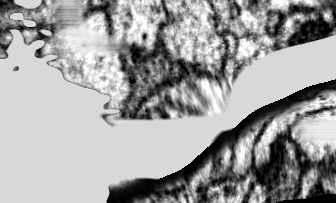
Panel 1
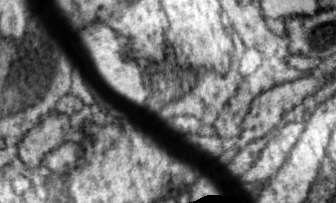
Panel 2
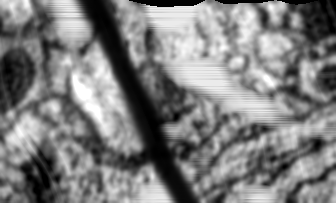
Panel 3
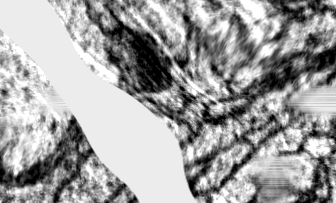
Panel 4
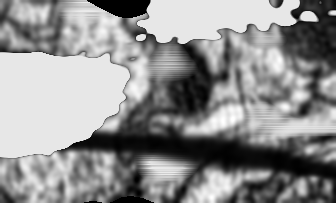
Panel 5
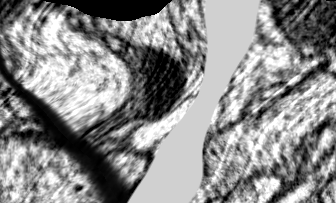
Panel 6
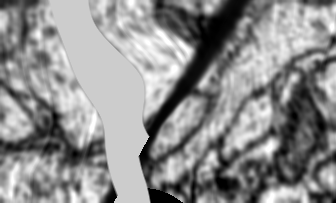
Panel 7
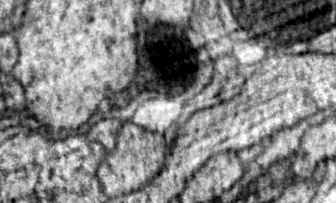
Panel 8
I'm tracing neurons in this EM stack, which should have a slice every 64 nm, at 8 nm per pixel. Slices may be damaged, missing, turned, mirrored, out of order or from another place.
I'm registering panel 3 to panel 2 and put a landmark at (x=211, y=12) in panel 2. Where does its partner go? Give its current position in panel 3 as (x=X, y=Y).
(x=197, y=54)

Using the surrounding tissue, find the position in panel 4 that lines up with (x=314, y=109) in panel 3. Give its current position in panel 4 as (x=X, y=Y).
(x=277, y=82)

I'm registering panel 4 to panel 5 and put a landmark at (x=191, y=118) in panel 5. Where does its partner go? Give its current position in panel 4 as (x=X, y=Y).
(x=162, y=92)

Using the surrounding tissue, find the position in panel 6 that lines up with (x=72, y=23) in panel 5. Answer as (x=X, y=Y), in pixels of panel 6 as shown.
(x=21, y=40)

